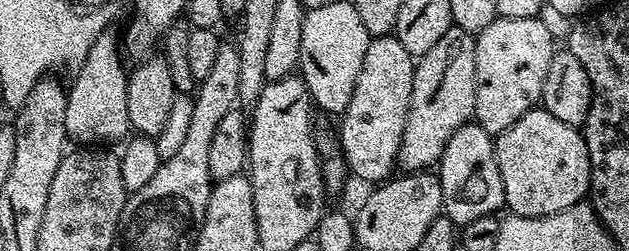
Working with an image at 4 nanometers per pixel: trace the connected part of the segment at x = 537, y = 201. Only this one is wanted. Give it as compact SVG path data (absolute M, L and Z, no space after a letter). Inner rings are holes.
M543 109L526 112L510 129L495 136L498 173L502 173L504 207L513 215L546 217L581 202L592 185L590 153L577 128L558 121Z

